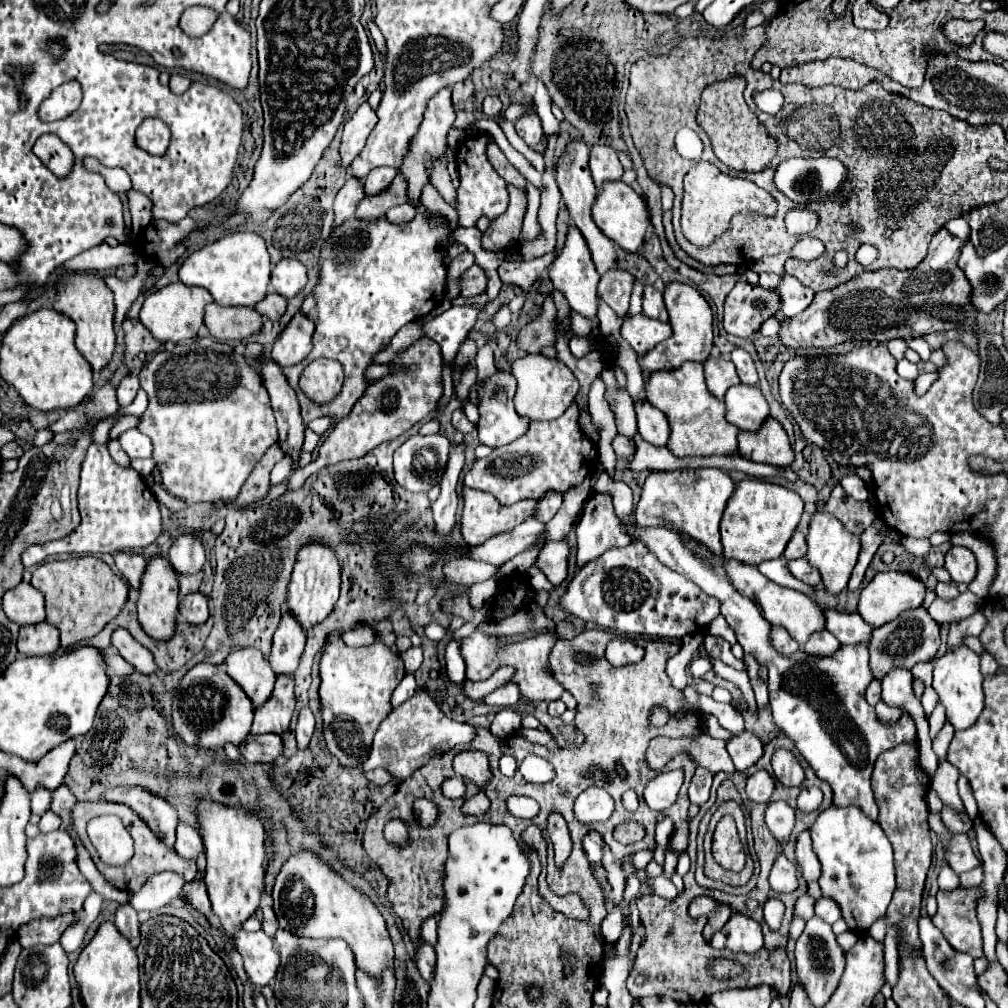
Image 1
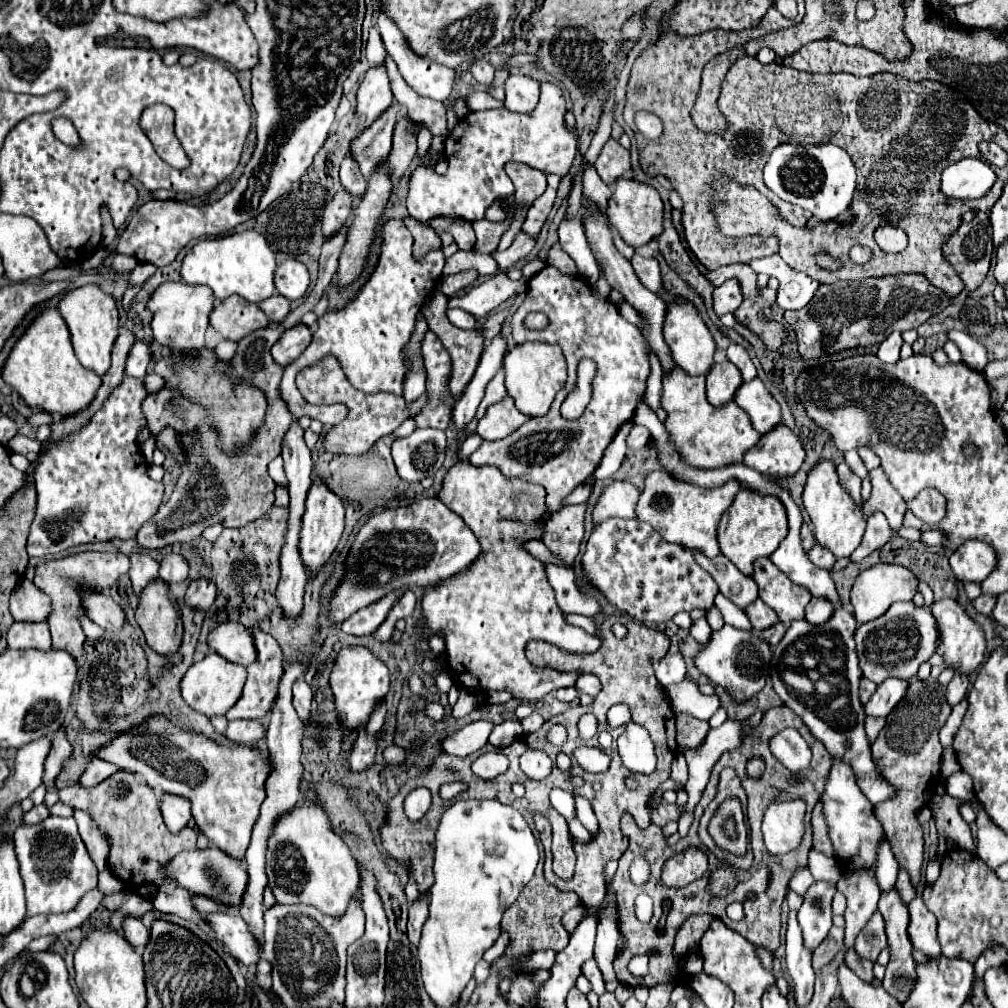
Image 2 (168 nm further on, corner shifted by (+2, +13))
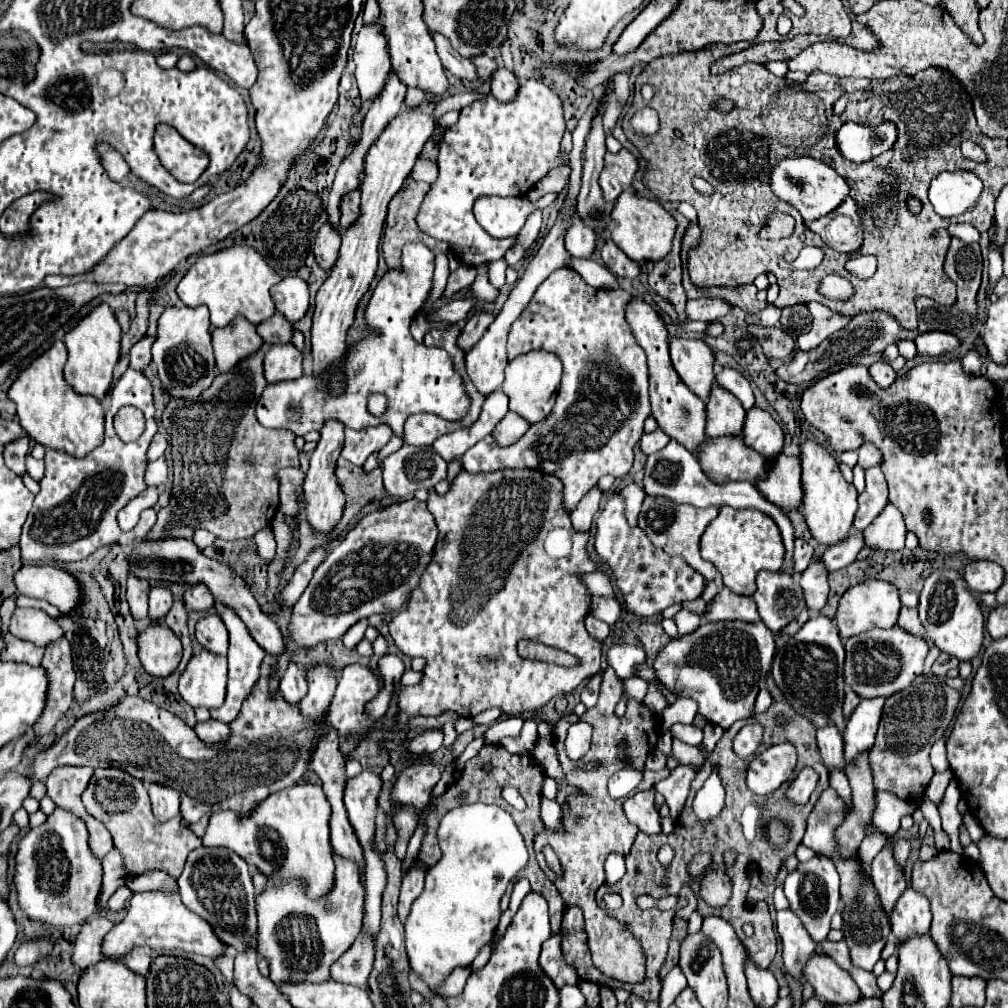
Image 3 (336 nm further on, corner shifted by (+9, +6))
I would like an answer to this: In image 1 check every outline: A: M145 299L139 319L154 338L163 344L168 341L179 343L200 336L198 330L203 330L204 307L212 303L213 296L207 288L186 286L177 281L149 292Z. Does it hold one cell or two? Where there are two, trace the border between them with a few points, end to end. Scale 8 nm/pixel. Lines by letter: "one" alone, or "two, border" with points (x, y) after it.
A: one

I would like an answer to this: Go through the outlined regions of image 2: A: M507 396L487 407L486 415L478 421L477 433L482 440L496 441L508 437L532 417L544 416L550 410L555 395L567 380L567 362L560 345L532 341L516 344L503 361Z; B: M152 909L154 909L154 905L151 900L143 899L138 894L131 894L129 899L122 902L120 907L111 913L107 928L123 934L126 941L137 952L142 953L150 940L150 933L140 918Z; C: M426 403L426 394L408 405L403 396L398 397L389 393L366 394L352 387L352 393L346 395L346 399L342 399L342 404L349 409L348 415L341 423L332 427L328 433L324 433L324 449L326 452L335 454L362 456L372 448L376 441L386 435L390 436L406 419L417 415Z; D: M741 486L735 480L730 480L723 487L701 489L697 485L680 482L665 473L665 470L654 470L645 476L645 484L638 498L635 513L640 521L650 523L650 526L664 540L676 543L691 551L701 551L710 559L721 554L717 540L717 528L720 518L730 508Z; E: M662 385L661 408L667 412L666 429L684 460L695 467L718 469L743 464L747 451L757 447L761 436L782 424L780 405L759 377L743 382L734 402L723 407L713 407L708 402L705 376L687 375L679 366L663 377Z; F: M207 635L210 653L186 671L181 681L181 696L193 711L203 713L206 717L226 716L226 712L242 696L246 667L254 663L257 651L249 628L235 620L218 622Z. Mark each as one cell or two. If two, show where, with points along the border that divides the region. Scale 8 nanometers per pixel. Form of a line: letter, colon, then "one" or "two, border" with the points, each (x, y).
A: two, border (507, 396), (513, 400), (514, 405), (519, 410), (531, 417)
B: two, border (139, 919), (137, 917), (128, 917), (122, 923), (123, 933)
C: one
D: one
E: two, border (734, 402), (747, 414), (751, 425), (761, 435)
F: two, border (210, 649), (215, 650), (223, 658), (245, 667)

